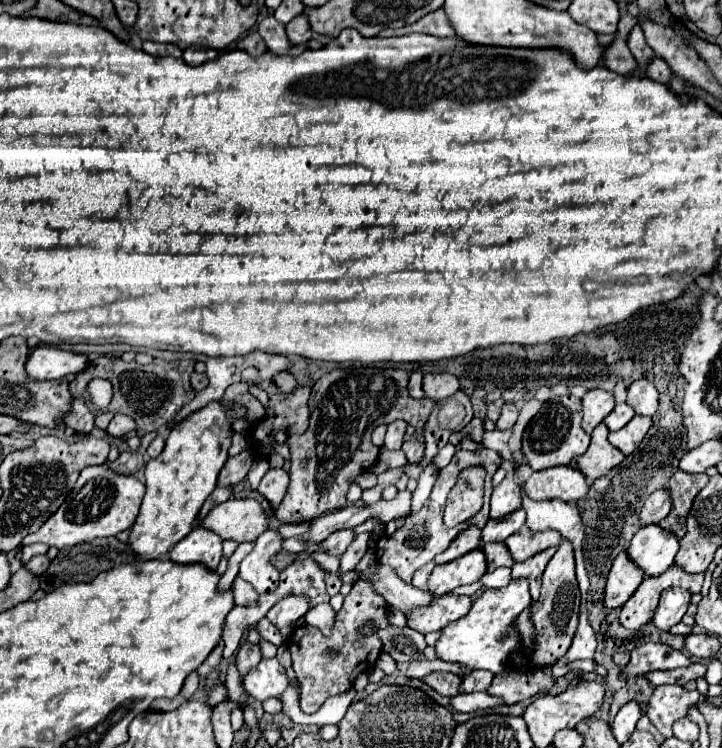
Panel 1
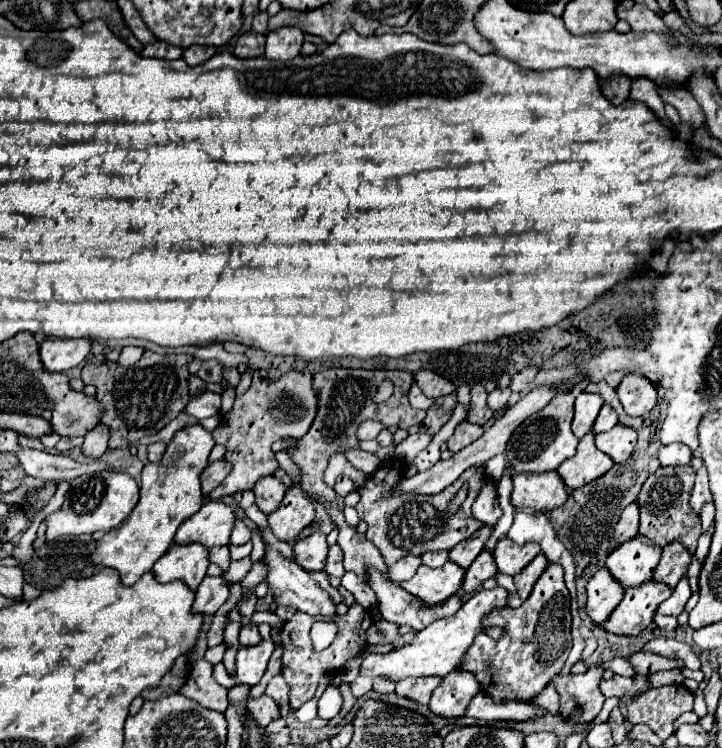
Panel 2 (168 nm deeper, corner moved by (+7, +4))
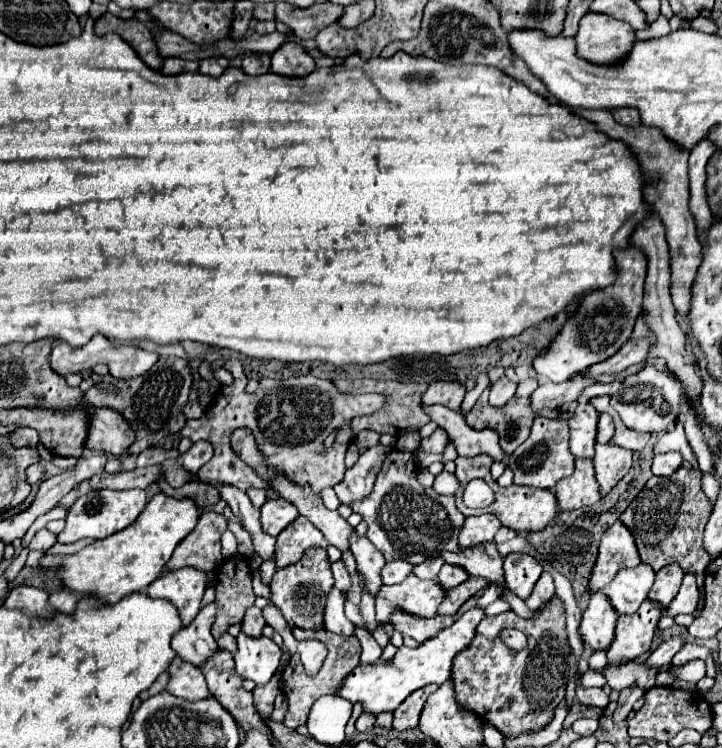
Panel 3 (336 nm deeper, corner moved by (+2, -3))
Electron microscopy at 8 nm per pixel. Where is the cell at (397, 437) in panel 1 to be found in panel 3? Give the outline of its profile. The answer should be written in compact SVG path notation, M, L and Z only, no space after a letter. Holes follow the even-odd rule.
M379 444L379 446L365 450L359 456L357 464L353 468L349 468L345 472L345 478L335 486L335 492L337 492L337 498L341 500L341 504L351 504L351 502L363 500L371 492L375 476L381 470L381 464L389 452L391 452L389 446Z

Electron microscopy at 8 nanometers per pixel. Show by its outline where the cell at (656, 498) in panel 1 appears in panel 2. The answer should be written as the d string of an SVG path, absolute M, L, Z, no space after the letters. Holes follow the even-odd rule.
M632 503L628 505L618 523L614 525L614 535L612 535L612 547L610 549L616 549L616 545L622 545L624 541L630 541L632 537L638 535L638 519L640 519L640 511L638 511L638 505Z

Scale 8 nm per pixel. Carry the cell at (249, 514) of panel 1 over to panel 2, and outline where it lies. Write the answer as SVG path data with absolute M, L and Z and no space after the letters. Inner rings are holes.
M206 501L198 513L186 519L174 537L174 543L200 543L206 549L228 545L236 515L222 501Z

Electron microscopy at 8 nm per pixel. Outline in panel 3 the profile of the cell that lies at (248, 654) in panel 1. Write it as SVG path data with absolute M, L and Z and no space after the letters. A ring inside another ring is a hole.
M251 606L241 622L241 632L251 636L251 638L259 638L263 626L265 626L265 618L263 618L261 610L257 606Z

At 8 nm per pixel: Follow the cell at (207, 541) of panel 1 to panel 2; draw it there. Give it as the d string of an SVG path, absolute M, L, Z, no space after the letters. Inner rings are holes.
M172 545L152 567L158 583L182 581L192 591L198 589L208 569L208 549L202 545Z

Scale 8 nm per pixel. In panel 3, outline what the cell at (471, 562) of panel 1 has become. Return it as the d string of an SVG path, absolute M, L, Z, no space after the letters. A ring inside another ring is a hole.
M411 574L401 584L381 588L375 600L377 622L389 622L393 608L401 608L423 618L437 616L437 610L445 598L447 590L437 580L421 580Z

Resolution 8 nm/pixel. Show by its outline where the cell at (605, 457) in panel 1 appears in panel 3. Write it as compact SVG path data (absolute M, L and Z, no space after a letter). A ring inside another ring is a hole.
M577 458L575 472L559 480L553 488L561 510L577 510L595 504L601 498L601 488L595 478L595 466L591 458Z

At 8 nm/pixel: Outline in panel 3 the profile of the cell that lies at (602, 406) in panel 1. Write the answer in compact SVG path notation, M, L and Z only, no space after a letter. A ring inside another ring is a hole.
M589 402L577 406L577 410L569 422L569 428L571 428L569 448L571 448L575 458L581 458L581 456L593 458L595 436L597 436L597 420L599 420L599 414Z

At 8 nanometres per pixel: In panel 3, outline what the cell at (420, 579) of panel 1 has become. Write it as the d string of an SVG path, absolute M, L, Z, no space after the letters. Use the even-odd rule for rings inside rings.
M391 560L385 564L383 568L383 584L399 584L403 582L411 572L413 572L413 564L405 562L405 560Z

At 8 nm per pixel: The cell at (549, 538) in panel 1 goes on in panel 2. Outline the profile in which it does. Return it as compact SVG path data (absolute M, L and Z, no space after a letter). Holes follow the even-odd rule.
M502 537L496 545L494 559L498 565L498 571L504 575L518 575L536 555L540 553L540 545L528 543L528 545L516 545L514 541Z

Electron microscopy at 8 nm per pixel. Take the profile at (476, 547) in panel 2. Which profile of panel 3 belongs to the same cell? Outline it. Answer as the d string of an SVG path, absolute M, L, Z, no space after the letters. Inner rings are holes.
M443 564L441 572L439 572L439 584L447 590L463 584L465 580L469 580L469 572L465 568L457 568L455 564Z

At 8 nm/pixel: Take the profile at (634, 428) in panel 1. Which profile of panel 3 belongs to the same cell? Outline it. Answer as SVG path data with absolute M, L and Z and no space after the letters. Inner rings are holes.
M597 444L593 456L597 482L601 486L601 494L605 496L615 488L615 484L629 472L633 464L633 452L621 448L617 444Z

